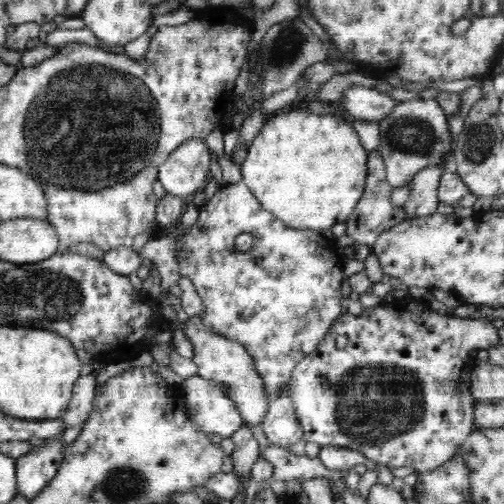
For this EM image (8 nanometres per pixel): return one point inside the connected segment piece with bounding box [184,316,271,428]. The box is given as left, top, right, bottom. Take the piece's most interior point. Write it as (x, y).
(219, 359)

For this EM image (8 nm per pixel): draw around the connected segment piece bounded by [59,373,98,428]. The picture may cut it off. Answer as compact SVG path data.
M94 373L80 376L74 386L74 396L70 400L69 407L59 418L65 424L65 428L72 428L85 422L92 412L97 390Z

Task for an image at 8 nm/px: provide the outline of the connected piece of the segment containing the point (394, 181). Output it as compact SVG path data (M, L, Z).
M419 98L398 101L393 111L379 123L379 154L384 159L387 181L392 188L404 186L426 166L452 168L453 139L450 137L446 111L436 99Z

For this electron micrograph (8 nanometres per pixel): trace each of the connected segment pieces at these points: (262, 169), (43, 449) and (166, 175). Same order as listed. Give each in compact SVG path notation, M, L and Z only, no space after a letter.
M307 107L303 110L293 110L286 108L285 110L274 113L270 116L265 126L258 133L258 136L254 137L252 144L247 148L247 156L240 164L242 180L244 184L254 193L254 196L260 201L260 204L272 213L277 219L282 220L289 227L295 229L310 229L314 231L324 231L330 228L333 224L339 222L345 222L345 220L352 214L356 203L360 200L362 193L364 192L365 180L367 177L367 156L368 151L361 143L360 137L354 127L350 124L346 124L345 120L339 120L333 115L316 114L316 112L310 112Z
M63 432L56 436L44 439L42 444L36 447L32 447L28 454L20 456L16 459L16 478L17 478L17 492L18 494L32 500L46 485L50 482L50 479L54 478L54 475L60 468L66 445L62 442Z
M205 139L186 140L161 164L158 179L167 193L186 200L198 198L210 180L210 159Z

